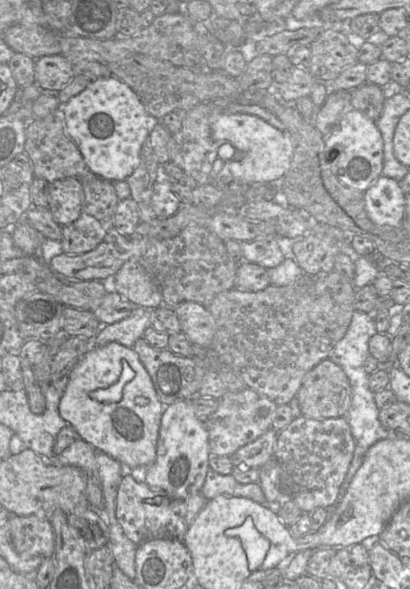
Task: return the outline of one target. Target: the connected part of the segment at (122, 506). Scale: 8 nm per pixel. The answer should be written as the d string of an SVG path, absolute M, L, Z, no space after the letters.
M125 474L117 491L116 517L125 535L137 546L151 539L172 538L183 541L207 501L202 492L191 493L184 499L174 499L164 491L153 491L142 479L136 480L131 474Z

